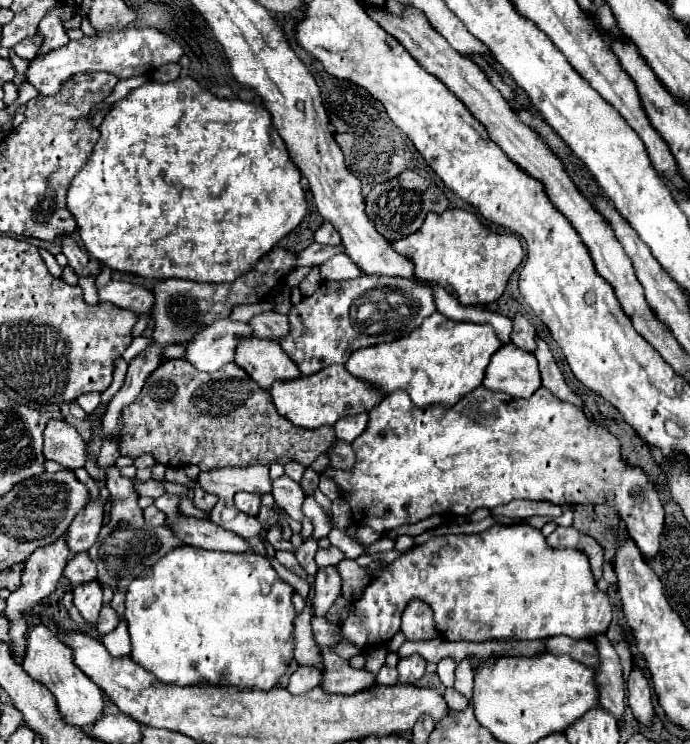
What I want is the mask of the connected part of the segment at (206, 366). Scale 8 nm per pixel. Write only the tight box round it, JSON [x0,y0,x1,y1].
[186,318,252,372]

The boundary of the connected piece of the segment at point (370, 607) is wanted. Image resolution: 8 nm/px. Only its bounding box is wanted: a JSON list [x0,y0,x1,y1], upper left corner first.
[342,524,612,648]

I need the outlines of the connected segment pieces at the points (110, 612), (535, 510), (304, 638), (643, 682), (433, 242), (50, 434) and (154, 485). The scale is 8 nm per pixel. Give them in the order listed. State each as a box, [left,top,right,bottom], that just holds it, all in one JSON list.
[[96,604,120,636],[490,500,562,520],[294,606,324,672],[628,666,654,726],[392,208,524,306],[44,420,86,470],[138,480,166,498]]

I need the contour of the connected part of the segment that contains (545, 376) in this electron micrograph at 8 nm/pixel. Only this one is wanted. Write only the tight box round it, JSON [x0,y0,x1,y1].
[534,336,582,408]

